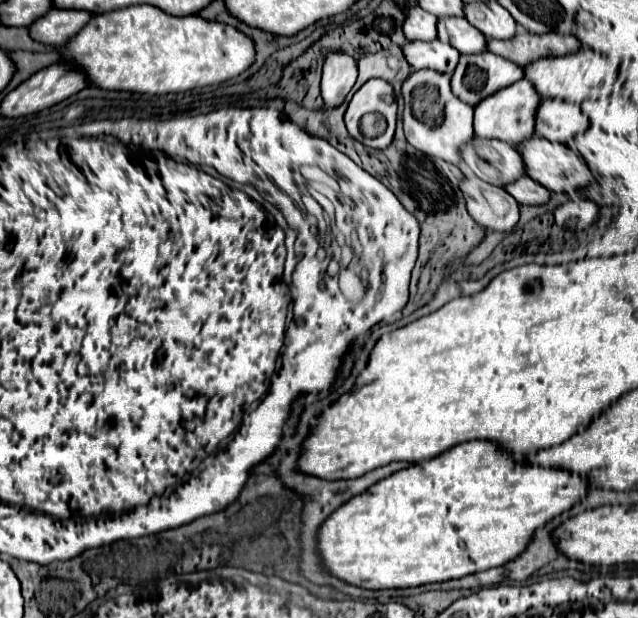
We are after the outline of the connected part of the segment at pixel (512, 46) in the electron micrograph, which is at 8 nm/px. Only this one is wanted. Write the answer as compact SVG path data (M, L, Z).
M529 31L519 33L513 39L487 39L487 51L497 53L517 65L525 65L527 61L539 59L539 57L549 57L549 37L547 35L533 35Z

